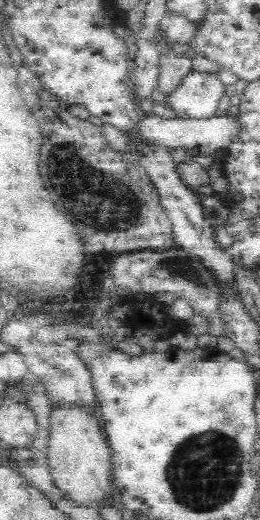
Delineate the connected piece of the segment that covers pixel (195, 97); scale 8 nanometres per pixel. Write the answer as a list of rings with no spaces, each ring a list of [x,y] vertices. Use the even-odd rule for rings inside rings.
[[[195,68],[170,98],[160,99],[157,107],[181,119],[215,117],[220,112],[225,89],[216,69]]]

